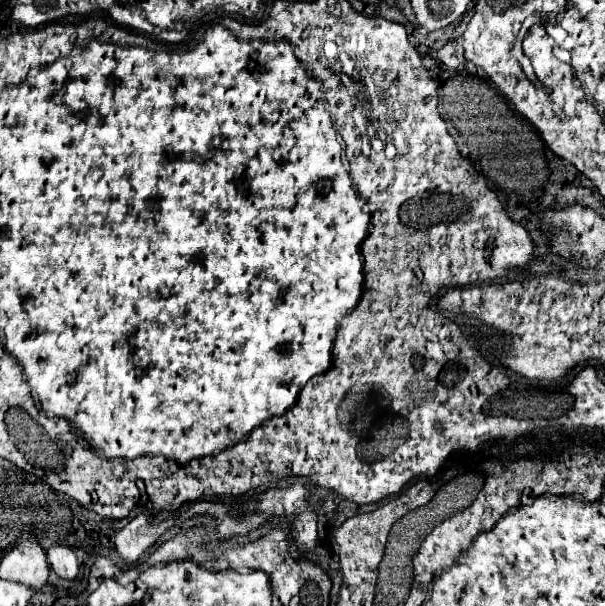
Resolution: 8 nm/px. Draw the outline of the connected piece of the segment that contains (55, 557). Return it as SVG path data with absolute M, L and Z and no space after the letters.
M52 546L48 550L48 564L50 568L76 568L76 574L78 574L76 554L66 546Z

